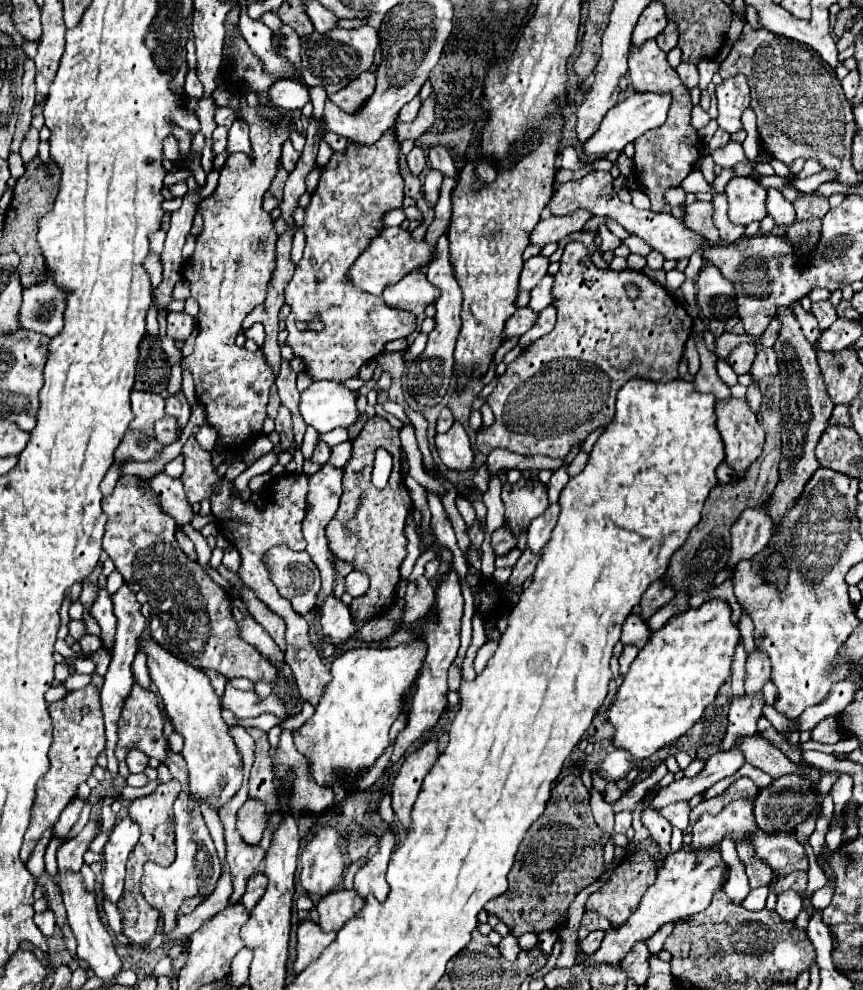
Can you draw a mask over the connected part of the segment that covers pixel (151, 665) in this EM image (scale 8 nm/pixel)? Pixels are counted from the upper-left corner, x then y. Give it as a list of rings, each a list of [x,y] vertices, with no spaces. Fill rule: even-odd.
[[[142,637],[138,641],[138,651],[146,653],[150,679],[156,685],[156,691],[162,697],[164,709],[170,715],[176,731],[184,735],[182,757],[190,769],[192,797],[198,801],[208,801],[214,809],[220,809],[240,789],[242,783],[242,761],[232,737],[228,735],[228,725],[220,715],[220,697],[214,693],[210,679],[200,669],[174,657],[152,637]],[[222,775],[228,777],[228,785],[224,789],[220,789]]]

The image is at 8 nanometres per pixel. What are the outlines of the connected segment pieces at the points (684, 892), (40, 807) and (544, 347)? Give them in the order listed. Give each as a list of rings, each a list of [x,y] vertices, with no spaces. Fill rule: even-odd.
[[[714,845],[714,849],[709,852],[679,850],[669,853],[665,858],[664,865],[658,869],[656,883],[642,897],[642,903],[636,909],[636,913],[622,927],[618,927],[618,931],[612,931],[612,929],[608,931],[606,941],[602,941],[602,949],[598,949],[598,953],[594,953],[594,959],[616,967],[620,963],[620,959],[628,953],[630,945],[634,945],[634,941],[644,941],[644,939],[652,937],[658,931],[658,927],[704,911],[710,905],[712,895],[718,889],[722,889],[726,871],[728,871],[728,865],[722,861],[718,845]]]
[[[92,683],[78,691],[70,691],[64,699],[60,699],[56,703],[50,703],[48,711],[54,721],[54,743],[48,753],[50,769],[36,785],[32,817],[30,817],[30,825],[28,825],[28,831],[24,835],[24,843],[20,849],[22,861],[28,861],[32,849],[38,843],[38,839],[42,837],[42,833],[58,821],[62,809],[76,795],[78,785],[88,781],[88,777],[92,775],[92,769],[96,765],[96,759],[104,751],[104,743],[106,743],[98,689]]]
[[[578,241],[564,247],[560,271],[554,277],[554,307],[558,309],[558,323],[546,337],[534,341],[508,365],[508,371],[498,379],[496,389],[488,395],[486,403],[494,413],[494,423],[480,431],[476,439],[476,447],[484,455],[500,447],[520,455],[566,457],[570,449],[578,441],[584,441],[594,429],[612,423],[616,413],[616,395],[630,377],[660,383],[668,383],[678,377],[678,363],[684,353],[684,343],[692,333],[692,319],[668,289],[640,271],[598,269],[590,259],[590,251]],[[626,285],[636,285],[640,295],[630,299],[624,289]]]

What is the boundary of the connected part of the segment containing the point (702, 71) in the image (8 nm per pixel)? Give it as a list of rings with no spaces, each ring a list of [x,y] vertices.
[[[704,60],[701,61],[698,65],[698,73],[700,76],[700,90],[704,91],[707,89],[709,83],[712,81],[712,77],[715,73],[718,72],[720,64],[717,61]]]

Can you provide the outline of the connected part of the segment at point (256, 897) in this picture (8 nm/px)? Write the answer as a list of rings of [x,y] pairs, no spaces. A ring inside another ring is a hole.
[[[256,873],[248,879],[248,885],[246,885],[246,893],[242,897],[242,903],[246,903],[246,909],[252,911],[254,905],[260,901],[260,897],[264,895],[266,891],[266,875],[264,873]]]

